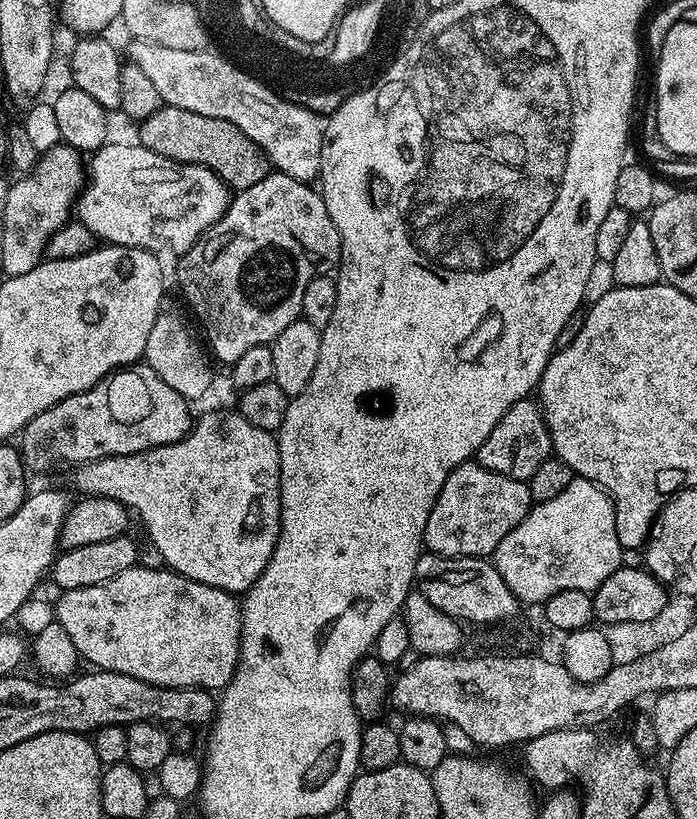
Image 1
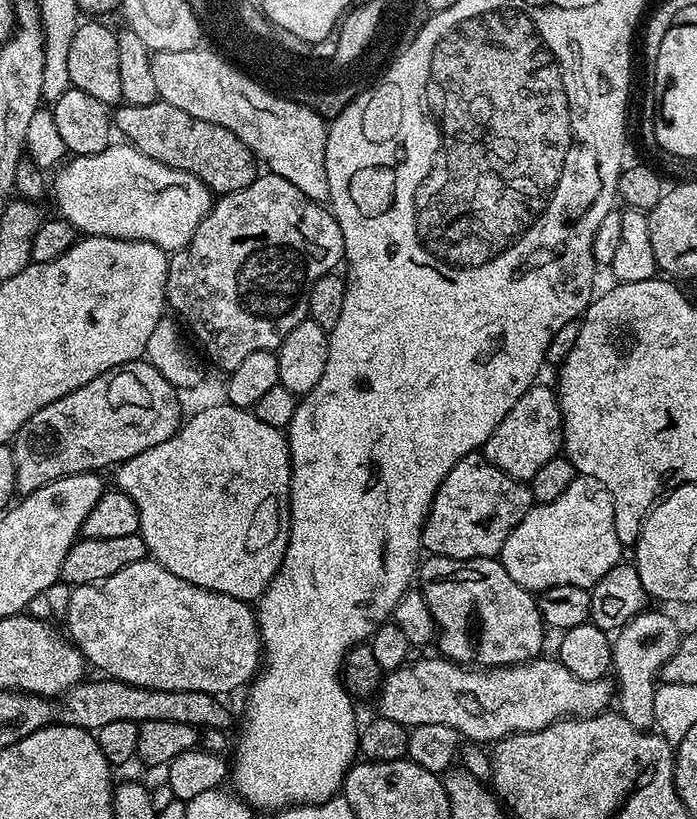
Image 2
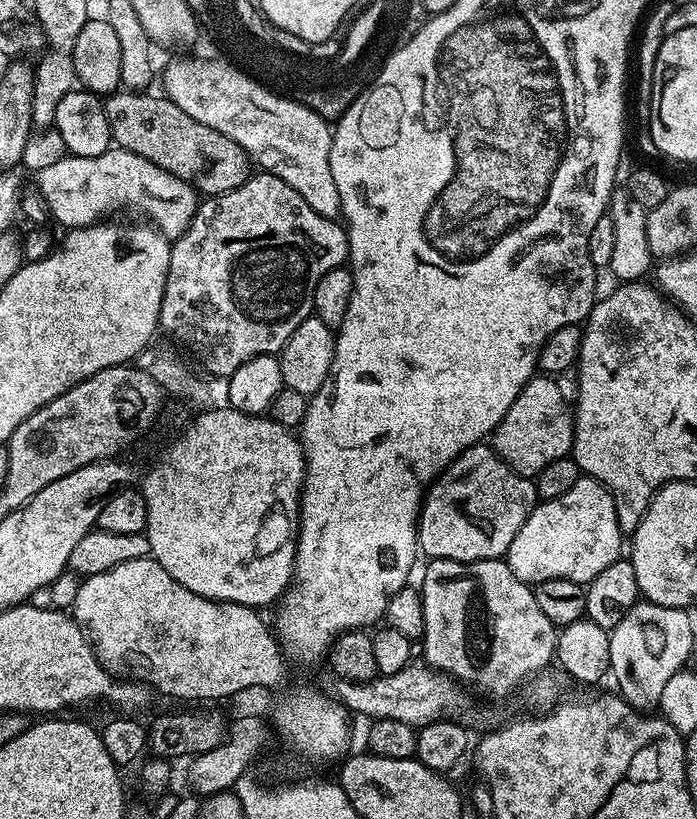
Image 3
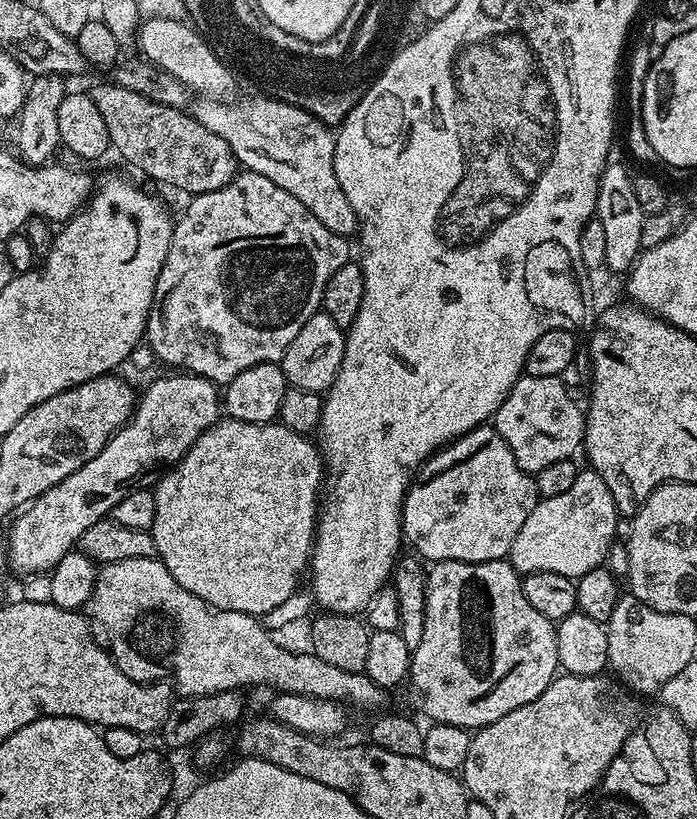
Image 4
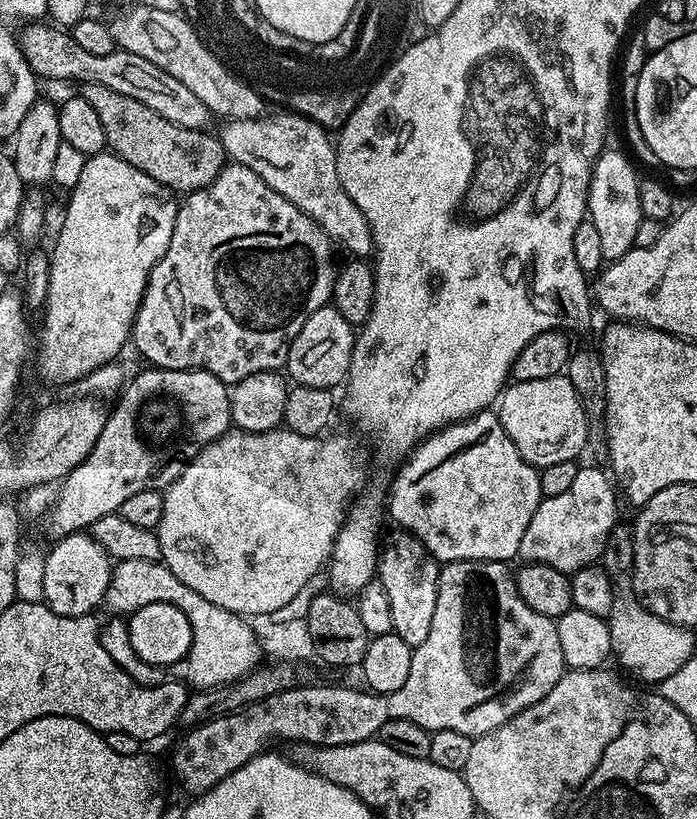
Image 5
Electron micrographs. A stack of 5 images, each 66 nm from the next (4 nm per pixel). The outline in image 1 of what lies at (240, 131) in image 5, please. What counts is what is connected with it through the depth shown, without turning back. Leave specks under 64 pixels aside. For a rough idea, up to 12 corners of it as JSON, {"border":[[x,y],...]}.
{"border":[[136,40],[167,107],[234,122],[269,165],[319,177],[325,121],[219,51]]}

